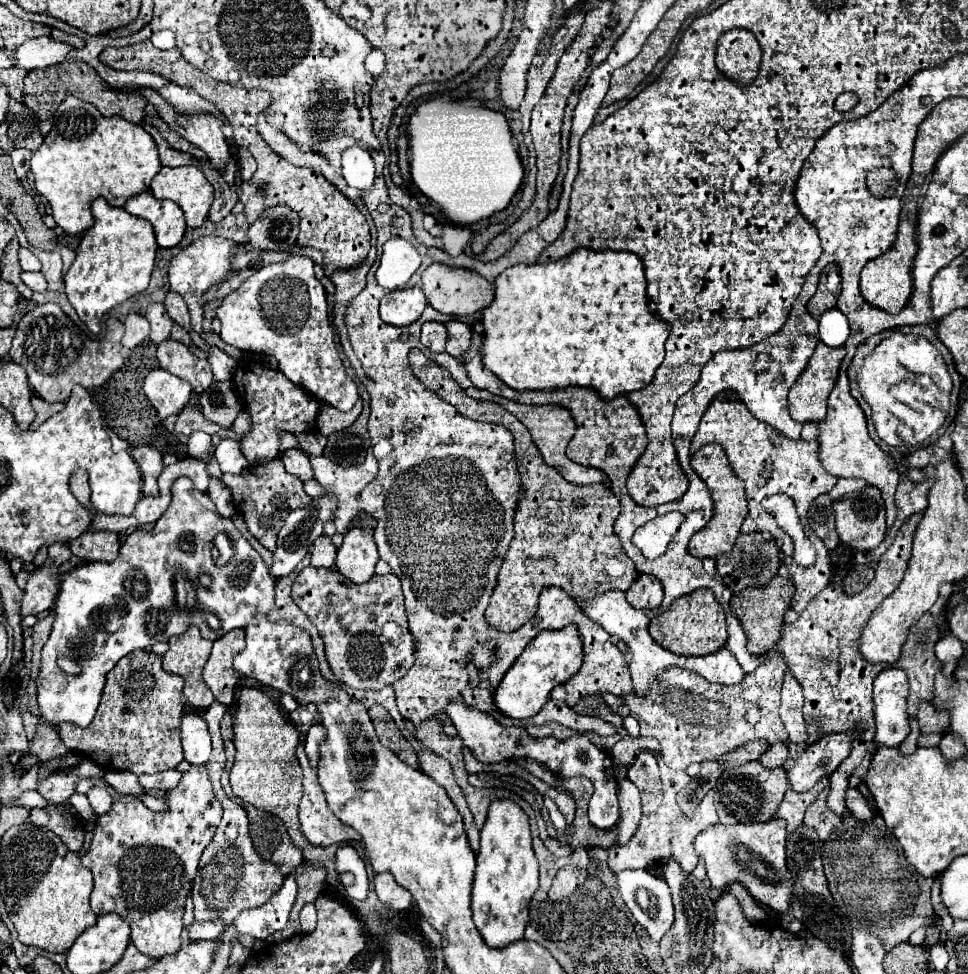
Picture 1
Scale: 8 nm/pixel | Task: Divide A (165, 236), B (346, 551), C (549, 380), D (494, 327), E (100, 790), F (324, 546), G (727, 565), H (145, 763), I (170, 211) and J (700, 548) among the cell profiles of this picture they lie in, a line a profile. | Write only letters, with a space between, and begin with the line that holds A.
A I
B
C D
E
F
G
H
J

